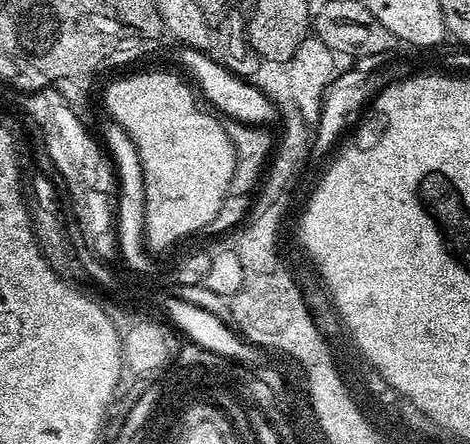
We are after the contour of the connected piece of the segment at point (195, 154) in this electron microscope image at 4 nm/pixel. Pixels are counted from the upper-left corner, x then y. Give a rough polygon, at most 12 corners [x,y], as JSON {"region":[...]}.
{"region":[[166,70],[106,90],[146,198],[226,198],[232,140]]}

